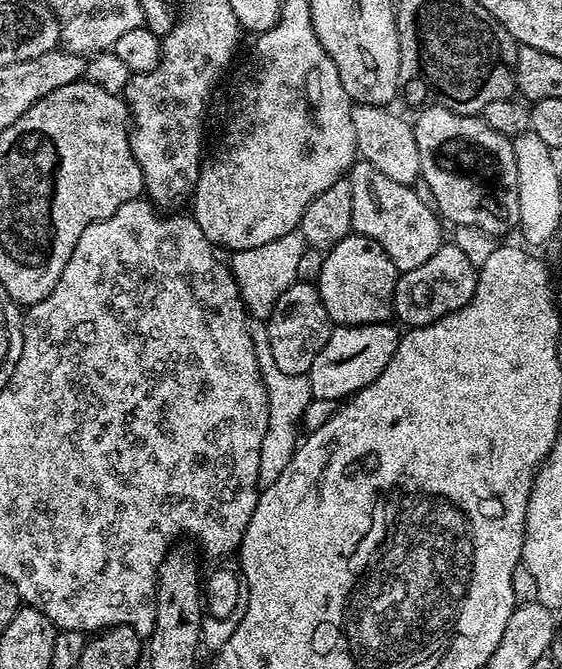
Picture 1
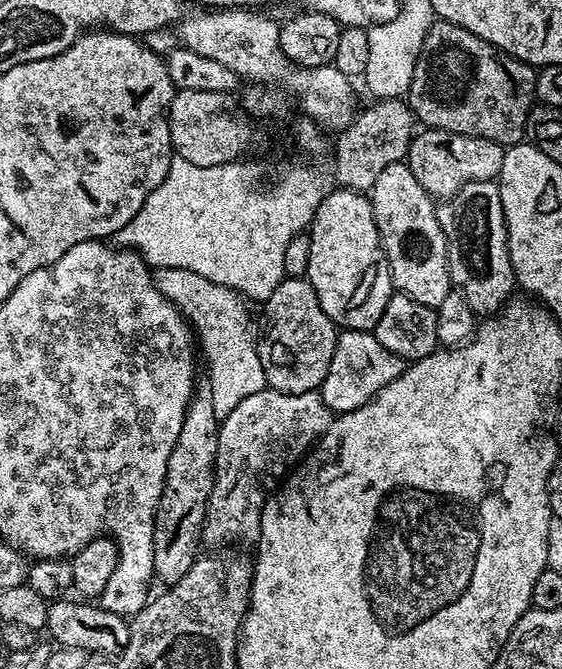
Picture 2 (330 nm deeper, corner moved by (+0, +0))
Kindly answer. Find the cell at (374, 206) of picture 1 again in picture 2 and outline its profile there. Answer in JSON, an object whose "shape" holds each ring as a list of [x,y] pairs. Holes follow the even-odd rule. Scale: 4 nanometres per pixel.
{"shape":[[[401,162],[386,166],[386,170],[378,174],[370,199],[374,210],[374,222],[378,226],[380,241],[390,266],[393,289],[401,296],[409,296],[414,298],[414,302],[422,302],[422,306],[436,310],[445,301],[446,296],[454,291],[454,285],[448,269],[448,239],[442,234],[442,226],[438,226],[433,197],[411,173],[407,163]]]}

